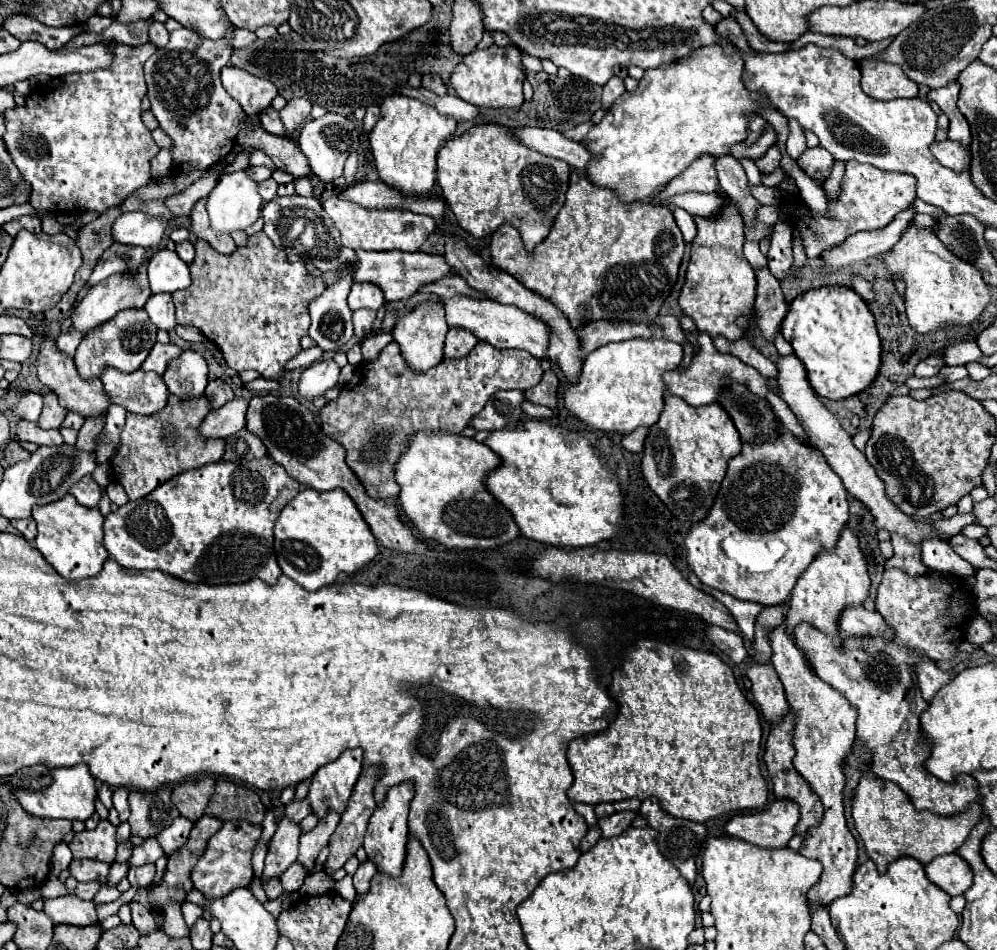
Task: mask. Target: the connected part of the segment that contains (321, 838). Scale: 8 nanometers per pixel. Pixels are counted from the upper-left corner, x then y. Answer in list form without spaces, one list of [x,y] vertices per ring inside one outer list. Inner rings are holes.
[[[328,813],[328,817],[324,817],[324,821],[320,821],[312,831],[302,833],[300,835],[300,855],[298,855],[298,863],[306,869],[312,869],[316,863],[318,853],[328,845],[330,835],[334,833],[336,825],[338,825],[336,813]]]

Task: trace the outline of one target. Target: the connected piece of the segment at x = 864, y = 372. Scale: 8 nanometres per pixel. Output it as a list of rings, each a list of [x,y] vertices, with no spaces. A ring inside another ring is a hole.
[[[824,285],[796,297],[780,327],[794,355],[804,363],[814,391],[828,399],[846,399],[868,387],[880,367],[880,337],[864,299],[850,287]]]

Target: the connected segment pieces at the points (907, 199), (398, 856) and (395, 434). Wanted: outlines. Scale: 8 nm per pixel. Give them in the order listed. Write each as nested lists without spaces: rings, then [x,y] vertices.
[[[858,161],[846,163],[846,175],[840,181],[840,193],[834,199],[828,199],[828,215],[820,215],[796,195],[782,201],[782,211],[792,223],[792,235],[804,245],[806,257],[816,259],[820,253],[858,231],[882,229],[894,221],[894,217],[908,209],[916,199],[916,179],[906,173],[888,173],[872,165]]]
[[[408,783],[394,785],[392,791],[388,791],[386,801],[376,807],[374,815],[368,821],[368,831],[364,837],[364,849],[368,853],[368,859],[378,867],[380,873],[386,873],[390,877],[400,877],[404,871],[406,861],[406,843],[408,843],[408,803],[414,797],[414,789]]]
[[[392,341],[382,349],[376,361],[360,363],[354,371],[354,377],[342,387],[340,397],[336,401],[330,401],[320,411],[322,433],[346,449],[346,463],[364,485],[368,497],[396,503],[400,487],[394,481],[394,465],[396,457],[400,457],[400,453],[404,451],[404,445],[408,445],[408,437],[412,433],[418,431],[462,433],[468,421],[484,409],[488,399],[496,391],[500,389],[526,391],[540,381],[542,373],[544,371],[540,367],[540,361],[530,353],[524,353],[520,349],[496,349],[492,345],[486,345],[484,341],[480,341],[464,359],[442,361],[440,365],[428,369],[428,373],[412,373],[404,365],[404,359],[400,357],[400,347],[396,345],[396,341]]]

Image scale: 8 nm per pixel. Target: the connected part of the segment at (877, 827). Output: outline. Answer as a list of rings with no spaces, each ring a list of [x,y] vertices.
[[[864,775],[852,795],[852,817],[856,821],[856,831],[864,841],[868,859],[872,859],[876,869],[884,873],[888,863],[900,857],[912,857],[926,865],[938,855],[954,853],[968,839],[970,829],[980,821],[980,807],[972,805],[970,811],[952,817],[938,817],[928,811],[920,813],[896,783]]]

